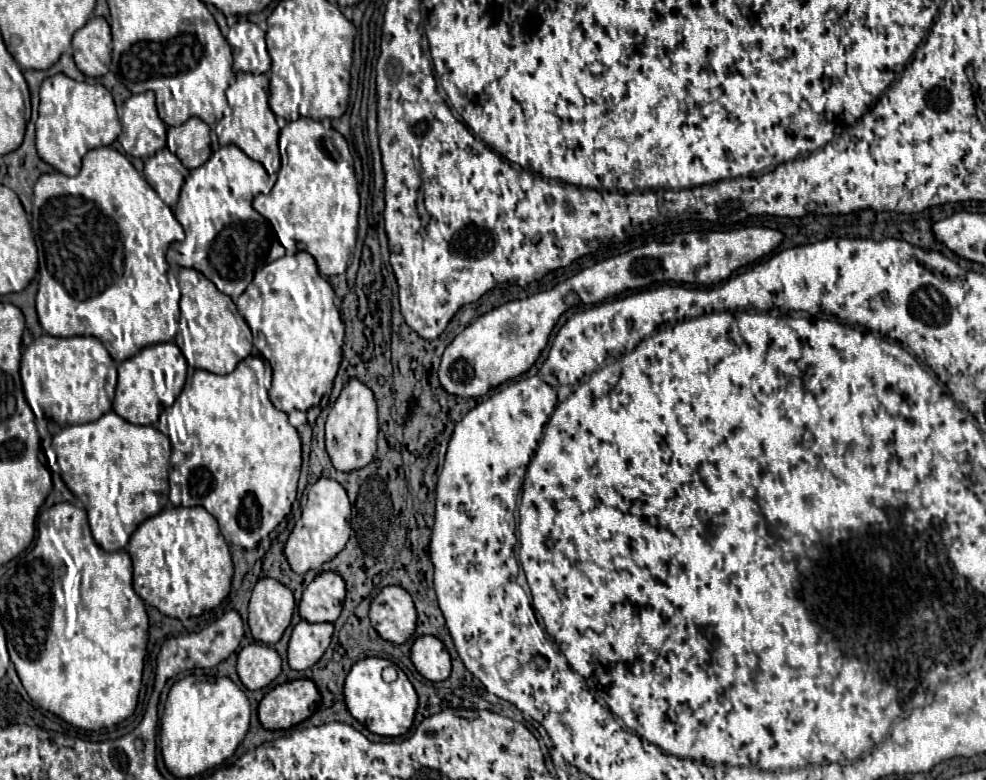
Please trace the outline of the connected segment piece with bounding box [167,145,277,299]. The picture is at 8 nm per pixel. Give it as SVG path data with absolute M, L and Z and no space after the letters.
M236 145L220 147L204 165L192 169L174 209L186 236L183 242L173 244L174 250L167 255L169 265L198 269L222 293L232 299L240 297L250 285L256 267L256 253L250 241L254 235L268 233L268 221L252 207L252 199L258 193L270 191L275 185L277 174L267 172Z

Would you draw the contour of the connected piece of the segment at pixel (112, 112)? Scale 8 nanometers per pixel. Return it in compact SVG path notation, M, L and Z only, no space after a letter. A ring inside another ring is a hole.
M62 73L44 79L39 91L38 121L35 123L35 146L38 155L64 175L76 175L82 157L96 147L110 145L122 131L116 105L104 85L78 83Z

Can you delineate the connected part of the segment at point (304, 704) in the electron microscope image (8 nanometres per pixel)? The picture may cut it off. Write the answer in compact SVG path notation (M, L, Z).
M294 679L274 687L258 705L258 717L264 729L290 729L308 719L320 701L316 685L308 679Z

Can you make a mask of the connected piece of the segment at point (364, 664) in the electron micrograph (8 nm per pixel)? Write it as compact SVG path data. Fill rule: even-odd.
M368 657L352 665L346 681L344 681L344 701L350 715L360 721L370 733L382 737L398 737L404 735L416 715L416 691L402 669L398 669L398 679L386 683L382 679L382 667L388 667L386 659Z

